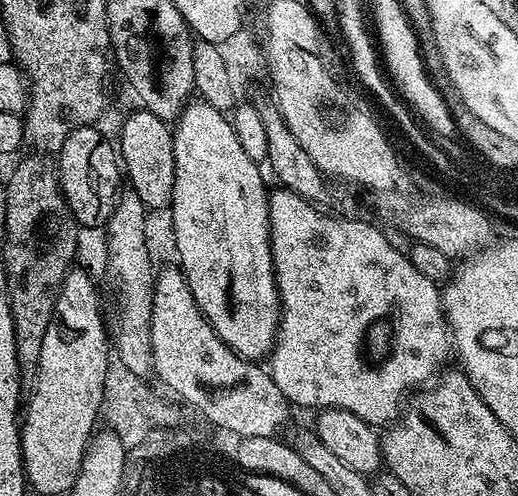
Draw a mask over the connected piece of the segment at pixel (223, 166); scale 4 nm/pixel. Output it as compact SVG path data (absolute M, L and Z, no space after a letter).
M191 99L179 114L172 131L174 133L174 157L176 158L176 182L168 215L170 215L171 222L174 223L174 248L178 251L177 267L181 268L188 282L188 290L192 290L192 298L196 298L196 306L200 306L212 330L216 330L216 334L237 356L242 356L245 360L261 361L269 357L274 348L274 339L278 333L278 318L282 314L282 301L278 299L278 284L274 281L274 255L270 249L270 198L268 187L266 188L265 182L262 181L263 169L256 162L252 162L248 154L244 154L240 141L236 139L236 130L231 117L204 99Z

